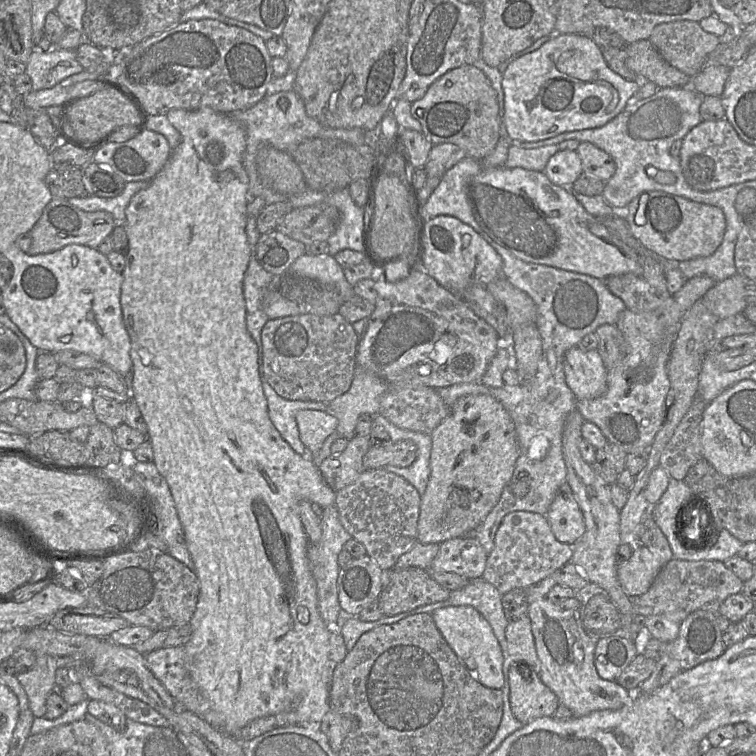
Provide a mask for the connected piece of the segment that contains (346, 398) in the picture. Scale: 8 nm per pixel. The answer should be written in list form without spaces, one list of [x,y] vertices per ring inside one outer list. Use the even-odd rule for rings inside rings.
[[[356,364],[350,388],[328,402],[326,412],[338,420],[339,438],[351,439],[362,414],[380,414],[380,397],[389,383],[373,372]]]

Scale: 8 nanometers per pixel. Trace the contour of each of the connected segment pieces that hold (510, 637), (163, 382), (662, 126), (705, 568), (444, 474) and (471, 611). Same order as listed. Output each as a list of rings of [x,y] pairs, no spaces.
[[[526,615],[516,621],[510,621],[505,634],[508,651],[513,661],[526,664],[540,675],[541,663],[537,655],[529,616]]]
[[[208,107],[197,110],[171,109],[166,116],[180,133],[181,142],[171,150],[171,155],[160,172],[145,189],[138,191],[131,198],[126,208],[125,229],[128,248],[122,272],[120,303],[123,323],[131,340],[132,398],[147,424],[147,439],[154,453],[153,462],[170,488],[193,562],[193,570],[200,583],[196,609],[189,621],[192,634],[183,645],[185,665],[208,702],[204,721],[234,739],[238,732],[253,720],[279,713],[293,713],[296,725],[313,725],[319,728],[322,718],[331,710],[329,693],[333,664],[329,658],[329,639],[332,631],[337,630],[331,630],[326,625],[318,609],[316,582],[307,557],[309,541],[297,507],[303,500],[315,504],[320,509],[334,505],[336,492],[327,485],[312,459],[305,459],[297,454],[281,437],[268,415],[267,399],[258,371],[258,347],[246,327],[246,304],[243,295],[243,279],[250,259],[246,235],[249,178],[243,166],[245,131],[231,115]]]
[[[668,87],[659,88],[657,92],[642,100],[631,101],[612,120],[597,128],[576,130],[563,133],[563,140],[577,140],[579,142],[590,142],[598,148],[607,152],[615,161],[615,174],[605,182],[602,196],[617,212],[624,213],[628,204],[639,194],[648,191],[663,191],[669,194],[683,197],[677,188],[677,180],[673,184],[663,184],[657,181],[660,171],[675,173],[670,166],[675,165],[675,157],[670,153],[673,142],[683,139],[686,134],[701,121],[700,105],[703,96],[692,87]]]
[[[673,558],[662,567],[646,593],[631,599],[635,614],[644,617],[665,615],[674,621],[683,621],[696,610],[719,614],[723,601],[732,594],[740,593],[743,585],[744,582],[721,561],[687,561]]]
[[[483,394],[468,395],[459,398],[452,406],[450,406],[448,416],[433,430],[431,433],[431,439],[430,477],[425,493],[421,496],[420,513],[417,525],[417,539],[418,542],[422,544],[441,544],[442,542],[453,538],[466,537],[482,524],[492,508],[498,503],[505,486],[510,482],[516,461],[520,454],[520,449],[515,426],[508,412],[496,399]]]
[[[471,606],[439,608],[431,615],[438,630],[471,677],[488,688],[502,689],[504,656],[488,621]]]

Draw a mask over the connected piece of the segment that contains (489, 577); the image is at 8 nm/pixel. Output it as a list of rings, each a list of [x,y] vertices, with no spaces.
[[[510,512],[497,530],[482,578],[504,595],[513,589],[526,589],[552,575],[569,563],[572,555],[573,547],[556,539],[545,515]]]

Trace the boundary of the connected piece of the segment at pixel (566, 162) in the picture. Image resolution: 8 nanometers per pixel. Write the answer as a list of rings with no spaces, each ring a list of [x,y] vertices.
[[[559,150],[551,156],[544,173],[560,187],[570,187],[583,173],[581,159],[576,150]]]

